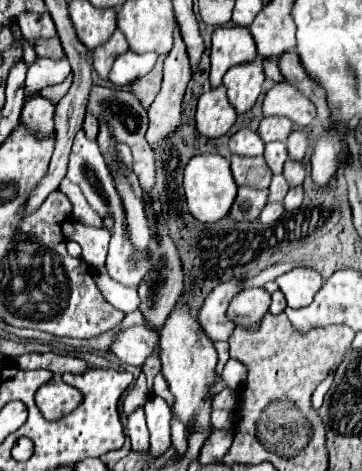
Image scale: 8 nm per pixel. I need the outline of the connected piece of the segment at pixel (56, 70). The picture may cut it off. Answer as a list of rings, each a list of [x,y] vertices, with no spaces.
[[[36,57],[34,63],[28,69],[28,75],[26,75],[26,97],[24,97],[24,103],[32,95],[42,91],[44,87],[62,83],[68,75],[70,75],[70,65],[68,65],[66,57],[60,59],[60,61],[50,61],[48,57]]]

